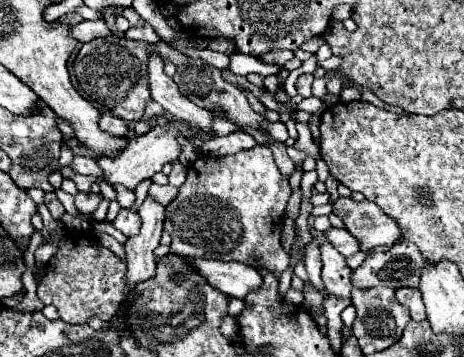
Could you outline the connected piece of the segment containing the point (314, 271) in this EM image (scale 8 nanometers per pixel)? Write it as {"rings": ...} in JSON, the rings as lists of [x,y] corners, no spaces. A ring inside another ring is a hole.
{"rings":[[[310,241],[306,245],[304,263],[306,263],[306,271],[308,271],[308,277],[310,277],[312,285],[316,289],[322,289],[322,279],[320,279],[320,269],[322,269],[322,263],[320,263],[320,245],[316,241]]]}

